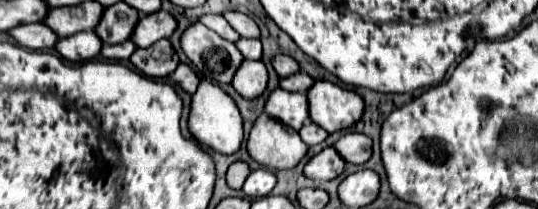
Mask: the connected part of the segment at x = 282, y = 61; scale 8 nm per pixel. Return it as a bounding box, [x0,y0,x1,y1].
[273,55,301,79]

